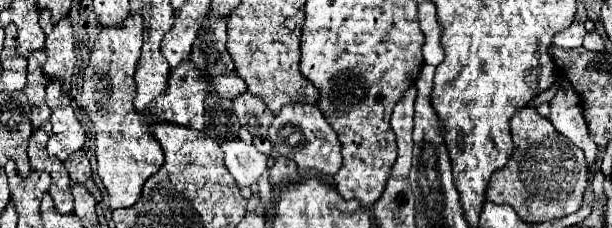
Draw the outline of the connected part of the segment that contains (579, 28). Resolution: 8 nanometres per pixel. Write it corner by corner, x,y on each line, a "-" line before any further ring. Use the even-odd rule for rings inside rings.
573,22
573,24
569,26
569,30
557,34
557,36
553,38
553,44
564,49
579,48
583,45
585,34
587,34
587,30
585,30
583,22

